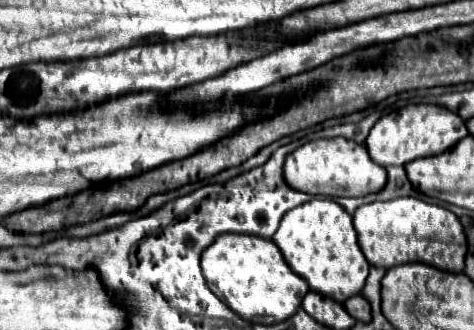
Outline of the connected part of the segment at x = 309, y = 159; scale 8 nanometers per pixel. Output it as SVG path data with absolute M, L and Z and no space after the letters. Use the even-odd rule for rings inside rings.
M324 138L324 140L312 140L292 154L288 154L284 164L284 178L286 182L308 194L320 194L320 196L366 196L370 192L378 192L384 188L386 182L386 168L372 162L366 146L356 144L348 138Z

